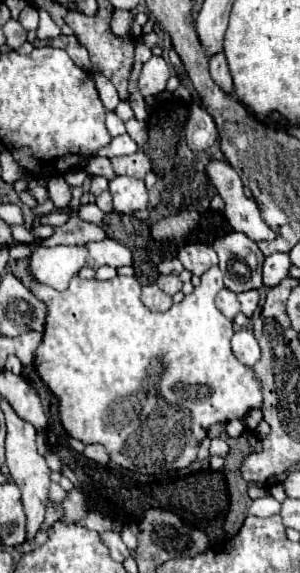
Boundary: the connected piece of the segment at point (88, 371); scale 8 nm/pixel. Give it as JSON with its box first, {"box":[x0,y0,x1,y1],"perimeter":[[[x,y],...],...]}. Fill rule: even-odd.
{"box":[30,265,262,471],"perimeter":[[[214,265],[202,275],[202,285],[186,295],[182,303],[172,305],[166,313],[156,313],[140,301],[136,277],[118,275],[110,281],[96,281],[76,275],[62,293],[32,279],[30,291],[48,307],[44,339],[36,349],[34,367],[44,385],[60,401],[58,413],[66,433],[84,445],[104,445],[110,459],[130,471],[172,471],[196,461],[200,441],[208,435],[210,425],[244,419],[252,409],[260,409],[262,383],[252,367],[234,357],[230,349],[234,323],[214,305],[216,293],[222,287],[222,273]]]}

